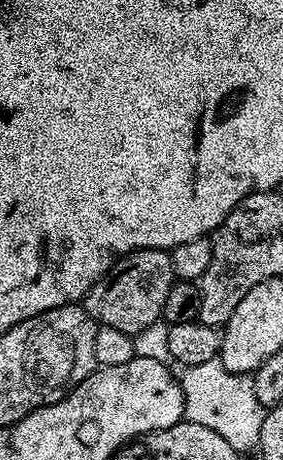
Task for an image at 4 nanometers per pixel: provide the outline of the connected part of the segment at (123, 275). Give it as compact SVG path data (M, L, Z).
M134 249L118 258L112 268L86 292L84 308L91 322L133 335L160 320L164 299L168 299L168 291L175 280L167 250Z

